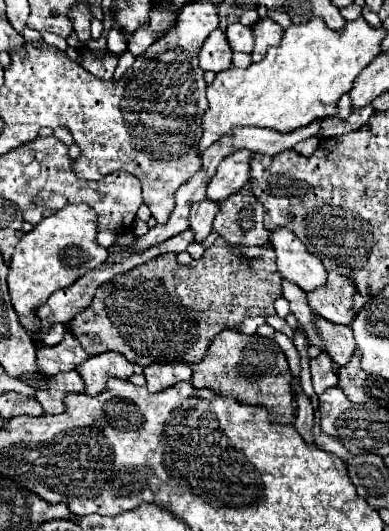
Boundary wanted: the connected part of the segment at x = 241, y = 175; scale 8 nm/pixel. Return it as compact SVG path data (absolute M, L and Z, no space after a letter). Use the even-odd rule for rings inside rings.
M235 151L231 157L223 159L217 173L207 185L207 199L221 203L233 193L239 193L249 181L249 161L251 151Z

